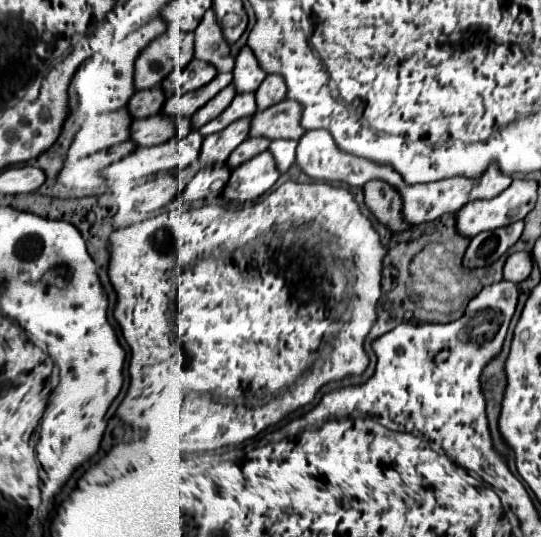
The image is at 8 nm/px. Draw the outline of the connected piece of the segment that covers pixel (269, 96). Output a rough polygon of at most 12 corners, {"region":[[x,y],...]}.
{"region":[[269,74],[257,96],[257,110],[281,102],[287,84],[279,74]]}

